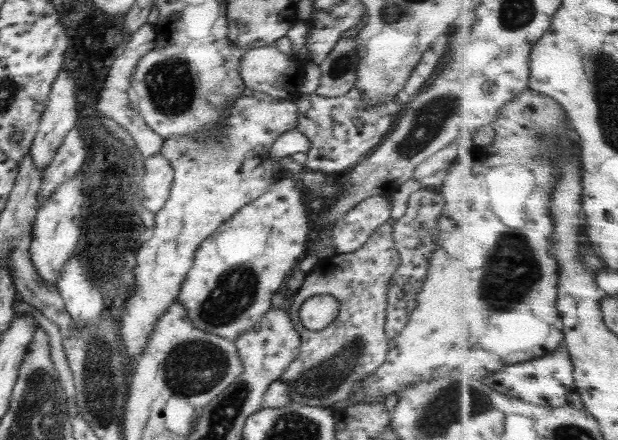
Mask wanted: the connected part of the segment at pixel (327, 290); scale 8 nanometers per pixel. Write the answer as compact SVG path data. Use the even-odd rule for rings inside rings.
M385 223L385 225L381 225L379 229L373 231L363 247L352 253L335 253L334 256L321 258L313 269L306 274L288 311L293 319L293 328L297 329L297 334L301 336L299 353L296 357L297 360L292 361L280 375L280 380L287 384L291 402L312 405L313 407L332 408L337 401L349 399L353 383L364 380L383 365L389 349L388 339L384 331L388 285L399 265L401 265L401 261L393 241L393 223ZM321 294L335 297L340 308L337 317L328 327L319 332L311 332L299 323L299 307L308 297Z

